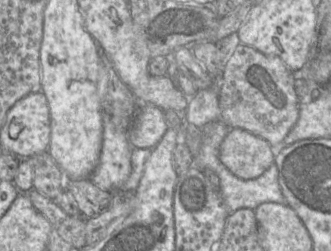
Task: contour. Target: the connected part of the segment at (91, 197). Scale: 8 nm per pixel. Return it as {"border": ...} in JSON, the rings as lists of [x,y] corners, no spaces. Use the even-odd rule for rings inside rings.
{"border":[[[89,178],[66,180],[66,190],[74,197],[80,215],[93,218],[104,212],[110,205],[113,192],[102,190]]]}

